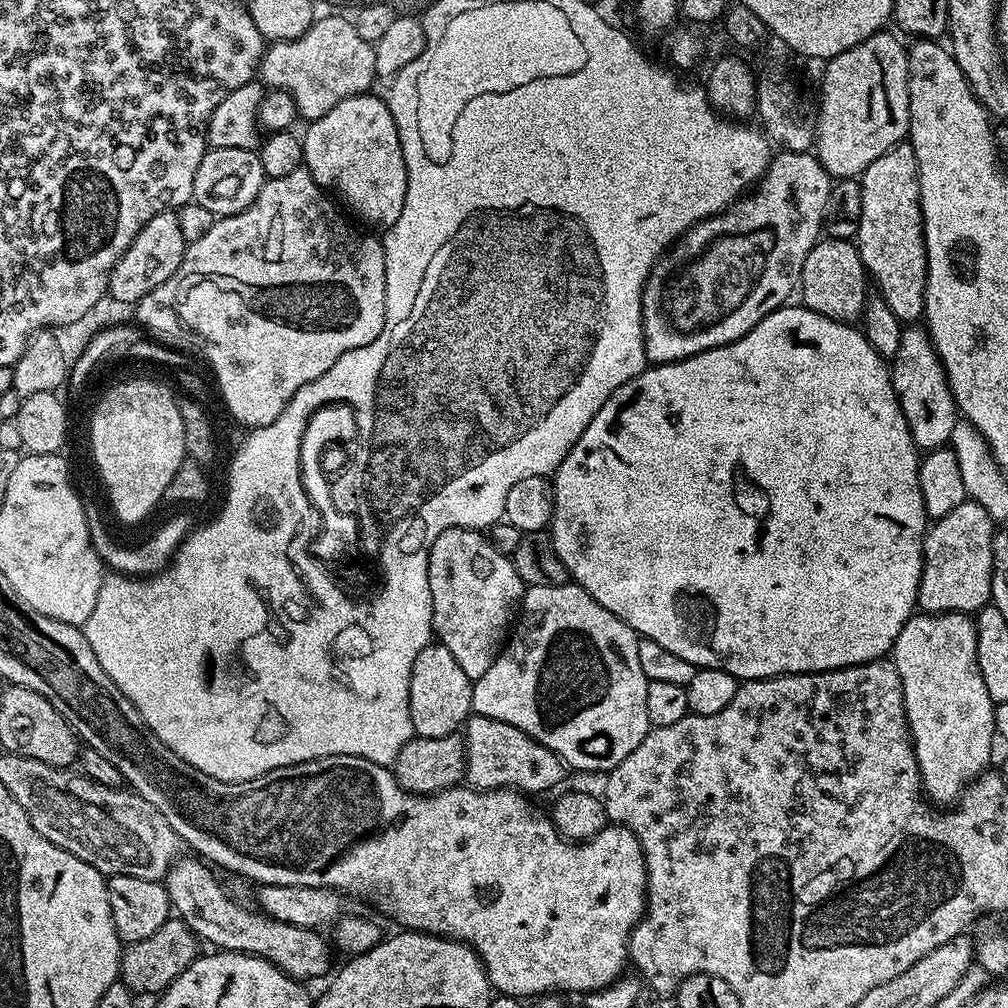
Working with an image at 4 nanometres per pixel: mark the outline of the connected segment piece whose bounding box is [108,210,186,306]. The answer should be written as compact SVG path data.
M169 210L154 214L154 218L150 218L150 222L142 226L142 230L138 230L134 242L130 242L122 258L112 267L112 276L108 280L108 296L120 304L134 306L142 298L146 298L150 290L158 290L158 286L162 286L162 282L166 282L166 278L170 278L170 274L174 274L178 266L182 266L185 247L182 226L178 226L176 212Z

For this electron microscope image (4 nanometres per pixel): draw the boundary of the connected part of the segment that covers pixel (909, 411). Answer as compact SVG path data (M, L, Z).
M923 327L904 328L898 354L890 360L890 371L898 406L906 418L906 426L914 438L917 449L945 447L951 441L952 431L958 419L956 398L950 390L948 376L944 373L942 362L934 350L932 339Z

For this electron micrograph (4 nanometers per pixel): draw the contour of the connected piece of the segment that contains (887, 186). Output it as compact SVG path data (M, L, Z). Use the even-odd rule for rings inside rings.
M901 142L882 158L870 162L859 177L862 218L854 237L875 291L901 322L916 322L924 315L926 246L918 186L918 166L911 143Z

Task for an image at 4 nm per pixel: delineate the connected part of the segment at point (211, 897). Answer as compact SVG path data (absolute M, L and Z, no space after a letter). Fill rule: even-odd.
M184 856L179 858L165 876L164 885L173 911L203 943L205 940L212 944L208 946L216 950L260 956L281 968L287 976L301 982L316 980L328 971L333 971L333 949L330 944L328 949L327 942L320 937L321 933L317 929L278 922L261 911L251 912L250 909L243 908L238 901L228 897L227 890L215 876L217 873L207 863L198 858L191 859L187 860Z

